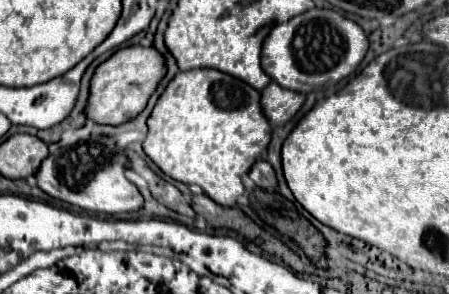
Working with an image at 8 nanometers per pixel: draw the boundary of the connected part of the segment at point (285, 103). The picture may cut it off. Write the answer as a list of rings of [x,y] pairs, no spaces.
[[[270,82],[260,94],[262,94],[262,108],[266,112],[266,118],[274,128],[286,124],[300,110],[304,102],[304,96],[300,92],[282,88],[276,82]]]

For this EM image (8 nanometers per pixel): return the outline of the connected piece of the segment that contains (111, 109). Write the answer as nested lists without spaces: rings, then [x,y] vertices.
[[[144,46],[120,48],[94,70],[94,76],[90,80],[88,106],[84,110],[86,118],[90,118],[96,124],[110,124],[110,126],[128,122],[128,118],[134,118],[144,110],[148,98],[158,88],[158,82],[164,78],[164,74],[166,66],[158,50]]]

